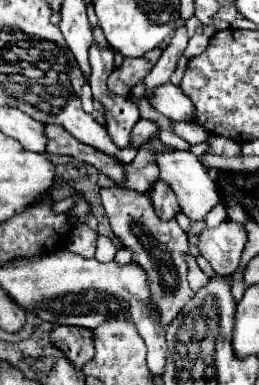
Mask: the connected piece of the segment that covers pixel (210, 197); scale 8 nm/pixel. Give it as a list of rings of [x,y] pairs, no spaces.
[[[173,151],[157,157],[161,179],[175,191],[181,209],[189,219],[201,221],[207,211],[219,203],[219,191],[209,181],[205,167],[191,151]]]

